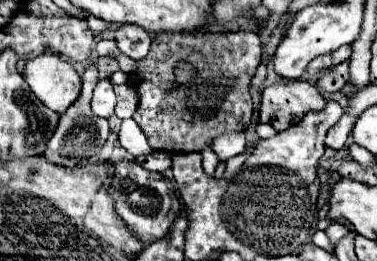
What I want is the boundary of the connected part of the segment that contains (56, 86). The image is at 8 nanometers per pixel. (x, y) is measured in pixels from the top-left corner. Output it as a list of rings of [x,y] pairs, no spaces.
[[[42,54],[28,60],[24,66],[24,80],[40,102],[58,114],[64,114],[64,110],[78,98],[82,86],[72,64],[56,54]]]

